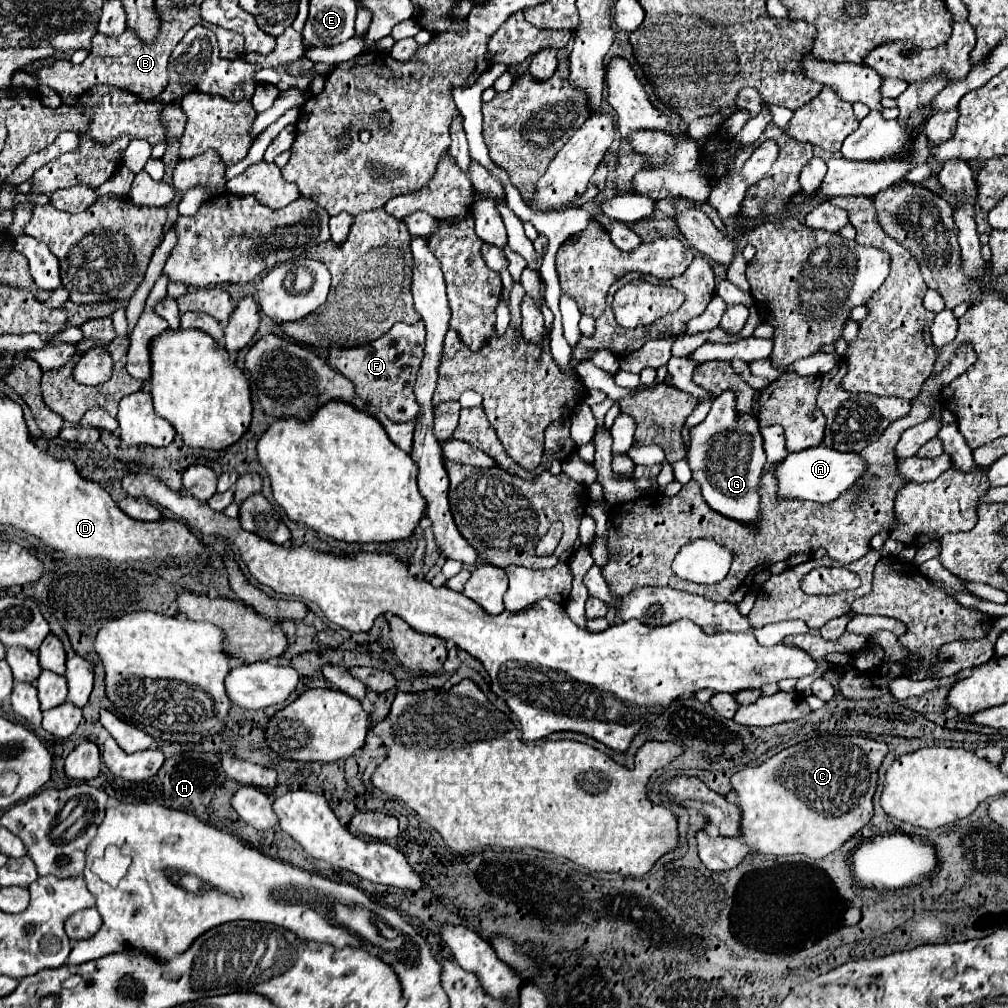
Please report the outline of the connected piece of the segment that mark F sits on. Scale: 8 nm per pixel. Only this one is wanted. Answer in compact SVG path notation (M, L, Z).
M418 321L414 325L406 323L396 323L386 335L380 339L362 345L362 347L352 347L352 349L330 349L328 363L346 375L358 395L370 403L370 407L378 407L390 421L404 423L404 421L414 421L414 415L418 413L418 403L412 395L418 363L422 361L422 351L424 351L424 323Z

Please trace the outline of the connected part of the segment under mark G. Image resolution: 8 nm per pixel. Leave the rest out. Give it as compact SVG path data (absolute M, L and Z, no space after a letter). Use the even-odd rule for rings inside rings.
M722 393L720 397L714 399L712 409L708 413L708 417L690 429L692 441L690 441L690 449L688 449L688 463L692 469L692 477L700 483L702 487L702 497L706 499L706 503L718 511L720 515L734 519L742 525L756 525L760 521L760 477L764 473L764 463L766 463L766 453L762 449L762 437L760 437L760 427L758 421L750 415L738 415L736 411L736 399L734 395Z

